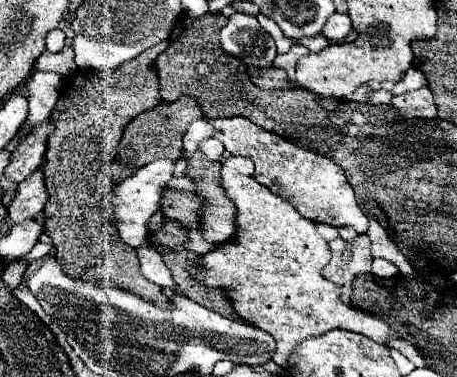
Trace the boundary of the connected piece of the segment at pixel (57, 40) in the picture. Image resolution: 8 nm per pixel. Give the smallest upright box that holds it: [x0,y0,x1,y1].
[46,29,66,53]

